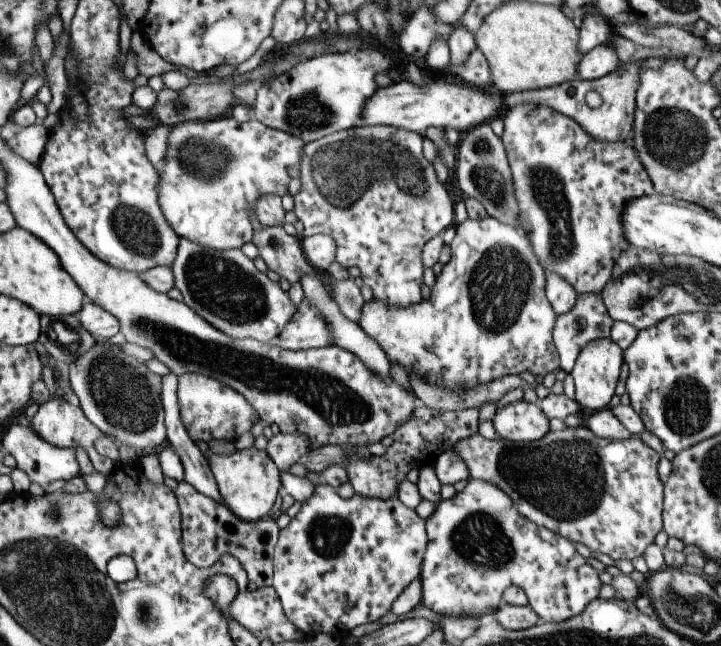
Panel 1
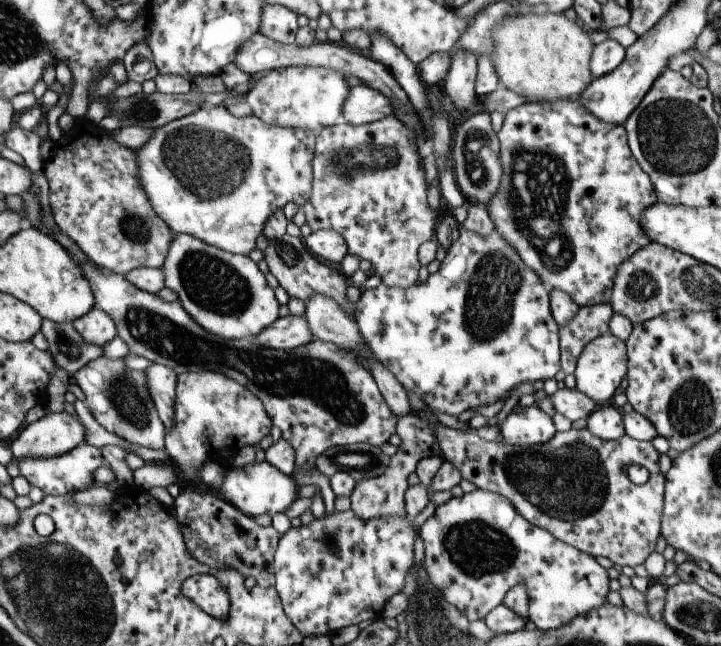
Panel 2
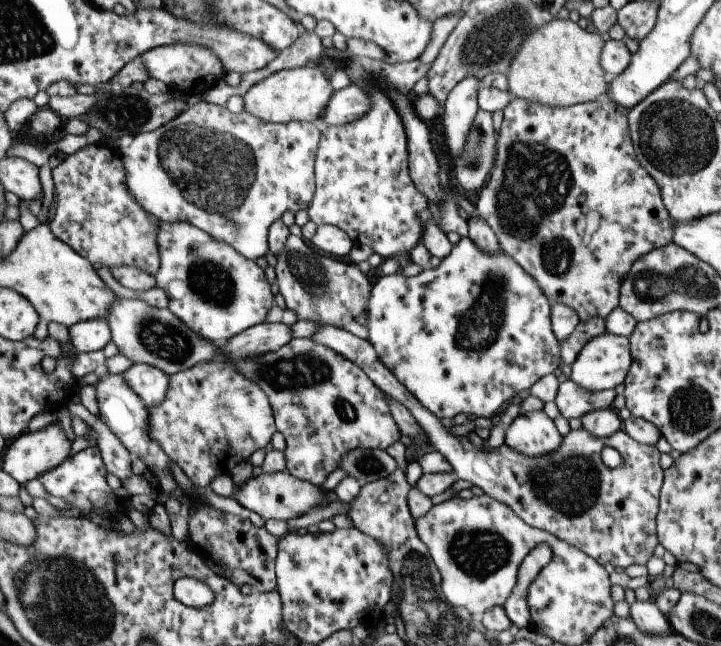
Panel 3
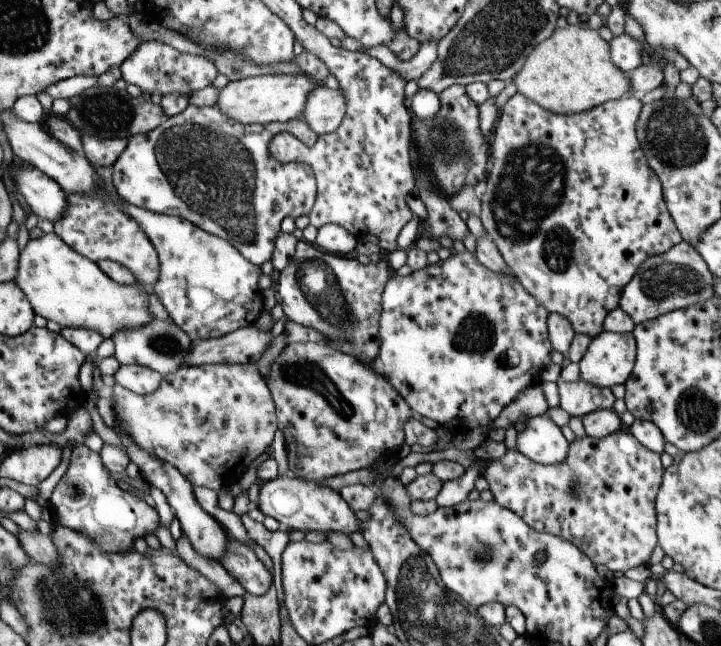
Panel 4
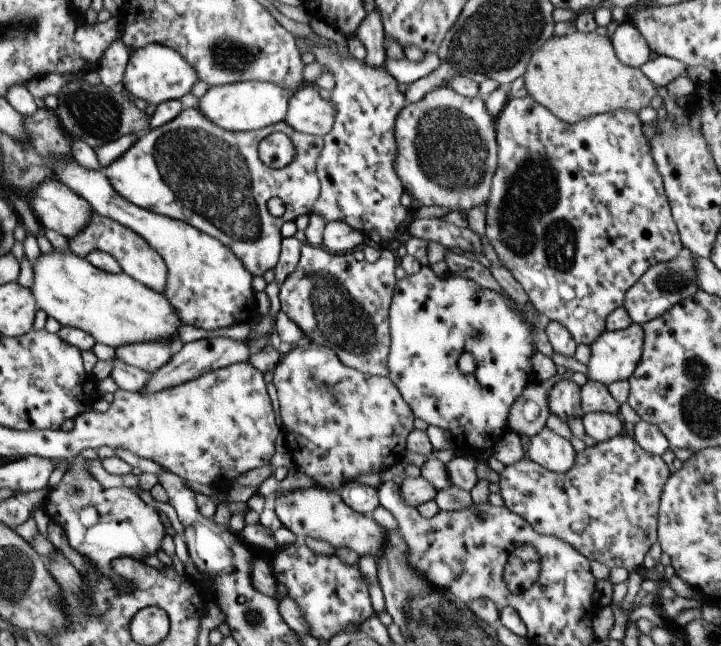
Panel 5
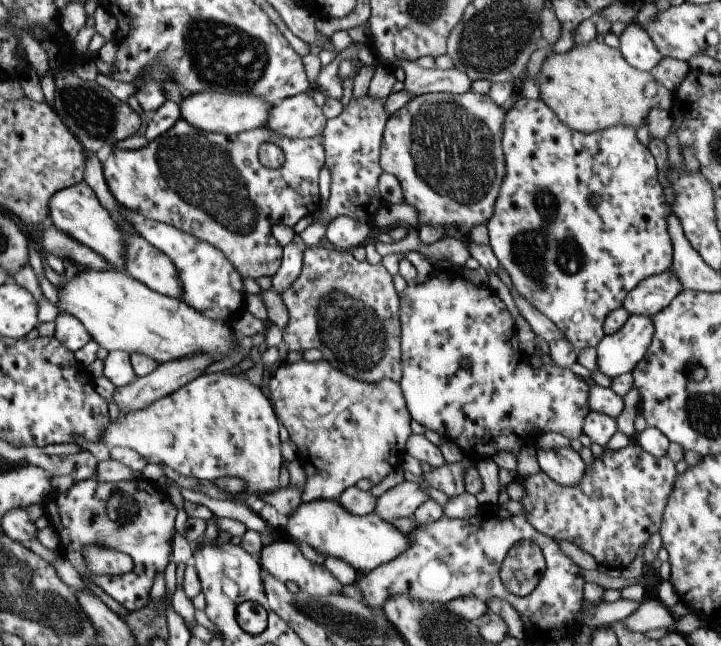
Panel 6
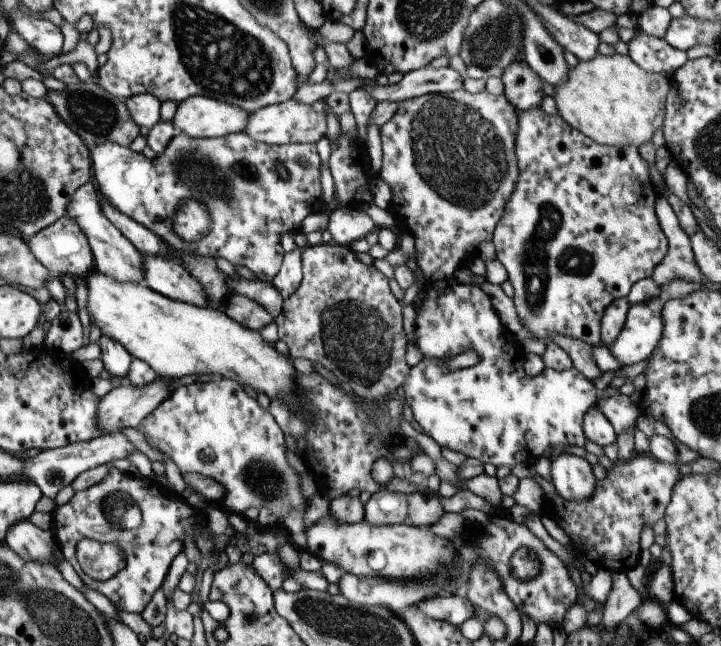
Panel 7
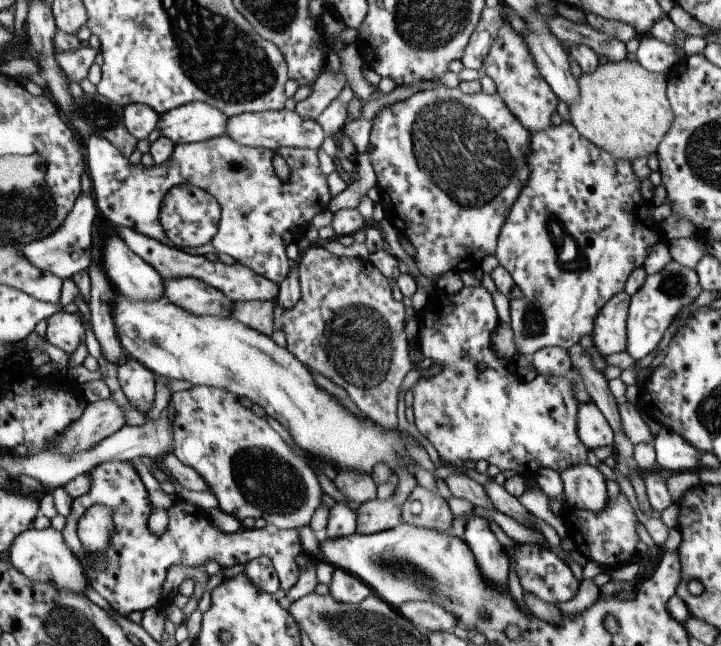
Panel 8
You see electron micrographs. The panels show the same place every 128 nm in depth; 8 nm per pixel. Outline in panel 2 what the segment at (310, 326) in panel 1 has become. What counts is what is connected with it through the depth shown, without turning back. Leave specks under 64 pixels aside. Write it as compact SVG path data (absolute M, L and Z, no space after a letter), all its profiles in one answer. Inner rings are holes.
M303 315L277 317L273 324L252 337L261 348L290 351L311 341L311 332Z

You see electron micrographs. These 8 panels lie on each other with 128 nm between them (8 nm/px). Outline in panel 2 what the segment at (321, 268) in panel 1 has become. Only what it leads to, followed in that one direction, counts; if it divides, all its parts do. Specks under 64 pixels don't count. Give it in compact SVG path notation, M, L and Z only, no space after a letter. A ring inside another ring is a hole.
M331 229L312 231L302 239L306 249L323 263L338 266L341 258L347 254L347 244L339 232Z

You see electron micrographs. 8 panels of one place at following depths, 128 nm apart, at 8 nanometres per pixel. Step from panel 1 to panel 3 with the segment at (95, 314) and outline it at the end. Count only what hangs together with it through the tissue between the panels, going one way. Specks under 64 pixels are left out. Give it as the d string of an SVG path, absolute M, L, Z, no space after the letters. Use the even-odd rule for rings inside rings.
M104 318L86 320L67 327L69 344L75 352L93 352L102 350L110 341L110 330Z

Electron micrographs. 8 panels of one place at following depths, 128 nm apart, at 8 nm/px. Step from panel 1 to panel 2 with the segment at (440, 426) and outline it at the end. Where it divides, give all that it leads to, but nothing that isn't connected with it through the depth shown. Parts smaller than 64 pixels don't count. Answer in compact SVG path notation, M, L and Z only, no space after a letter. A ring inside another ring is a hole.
M412 412L396 419L395 433L400 438L395 454L389 457L387 470L381 476L367 480L359 480L353 487L353 492L348 496L350 509L361 520L371 520L377 516L406 516L404 510L404 492L407 490L407 476L414 472L421 458L440 455L439 446L435 444L435 436L431 432L431 426L415 416Z

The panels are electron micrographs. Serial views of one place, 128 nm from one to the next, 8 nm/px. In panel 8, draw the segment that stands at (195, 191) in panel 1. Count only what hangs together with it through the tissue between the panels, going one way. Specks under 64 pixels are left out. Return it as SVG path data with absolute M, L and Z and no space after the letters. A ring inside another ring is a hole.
M97 134L88 135L84 140L86 171L100 218L172 246L159 224L161 200L169 188L183 182L193 184L216 199L220 217L217 232L207 244L183 250L190 255L227 254L235 263L275 284L287 276L291 265L285 247L304 242L311 218L327 209L331 200L326 176L318 167L317 153L306 148L279 147L273 151L235 144L234 140L221 135L201 142L176 144L168 160L145 168L141 163L131 166L123 154ZM274 155L281 156L287 164L289 176L285 182L275 175Z

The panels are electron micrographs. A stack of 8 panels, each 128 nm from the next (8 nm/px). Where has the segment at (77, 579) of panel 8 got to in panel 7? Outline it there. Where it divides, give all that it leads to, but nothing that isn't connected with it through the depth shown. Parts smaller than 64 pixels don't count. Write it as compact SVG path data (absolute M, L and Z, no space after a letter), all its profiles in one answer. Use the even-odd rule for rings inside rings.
M21 520L9 526L3 541L9 550L13 550L27 562L55 565L57 561L56 554L59 553L59 548L51 528L42 530L28 520Z

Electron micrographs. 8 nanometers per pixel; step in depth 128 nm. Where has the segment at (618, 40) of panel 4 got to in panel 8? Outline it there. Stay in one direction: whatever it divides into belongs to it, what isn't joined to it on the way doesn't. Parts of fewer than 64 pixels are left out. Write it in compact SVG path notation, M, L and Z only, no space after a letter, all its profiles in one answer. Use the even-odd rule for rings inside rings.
M651 34L638 37L635 50L636 61L649 72L666 74L676 62L675 46L669 41L663 43Z

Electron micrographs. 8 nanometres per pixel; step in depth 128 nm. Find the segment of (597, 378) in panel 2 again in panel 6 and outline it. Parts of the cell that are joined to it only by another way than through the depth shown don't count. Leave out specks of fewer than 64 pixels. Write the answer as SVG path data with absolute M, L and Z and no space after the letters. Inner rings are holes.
M628 315L625 324L619 330L610 335L603 335L597 346L594 346L597 369L609 378L631 372L643 358L651 338L651 316Z

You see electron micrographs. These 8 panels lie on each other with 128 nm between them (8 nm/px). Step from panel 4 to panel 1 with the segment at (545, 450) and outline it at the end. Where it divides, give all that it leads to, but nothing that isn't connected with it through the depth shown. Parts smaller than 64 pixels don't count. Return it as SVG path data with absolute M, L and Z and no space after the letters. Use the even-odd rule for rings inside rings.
M514 400L494 410L492 425L499 439L534 441L549 432L549 420L536 403Z

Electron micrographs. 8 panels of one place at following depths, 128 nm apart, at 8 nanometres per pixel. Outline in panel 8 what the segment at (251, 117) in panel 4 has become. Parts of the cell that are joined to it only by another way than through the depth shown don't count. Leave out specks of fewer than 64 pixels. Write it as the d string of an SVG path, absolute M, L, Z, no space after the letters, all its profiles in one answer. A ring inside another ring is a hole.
M189 102L159 115L157 129L176 144L189 144L223 135L228 116L202 102Z

